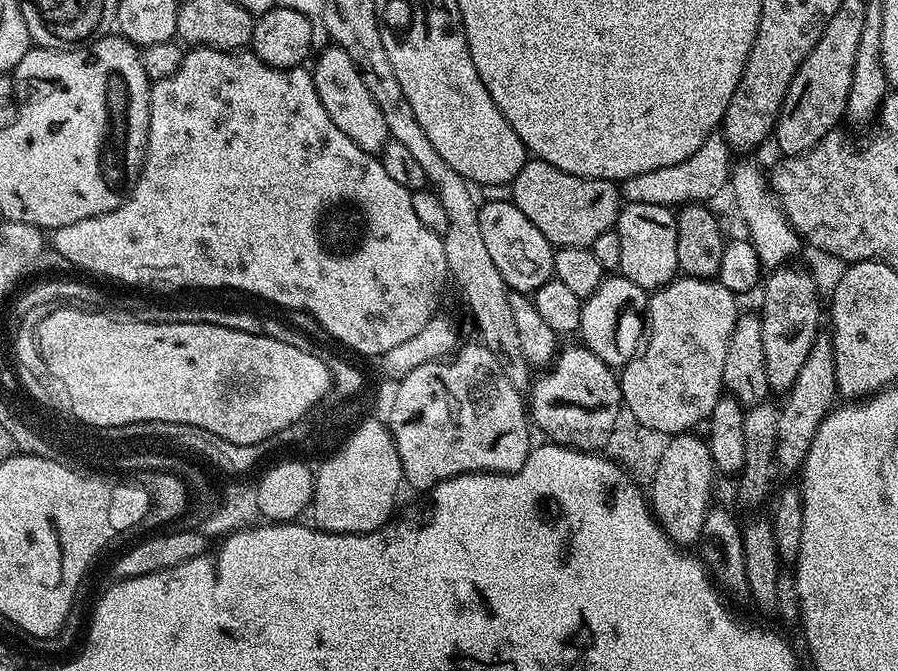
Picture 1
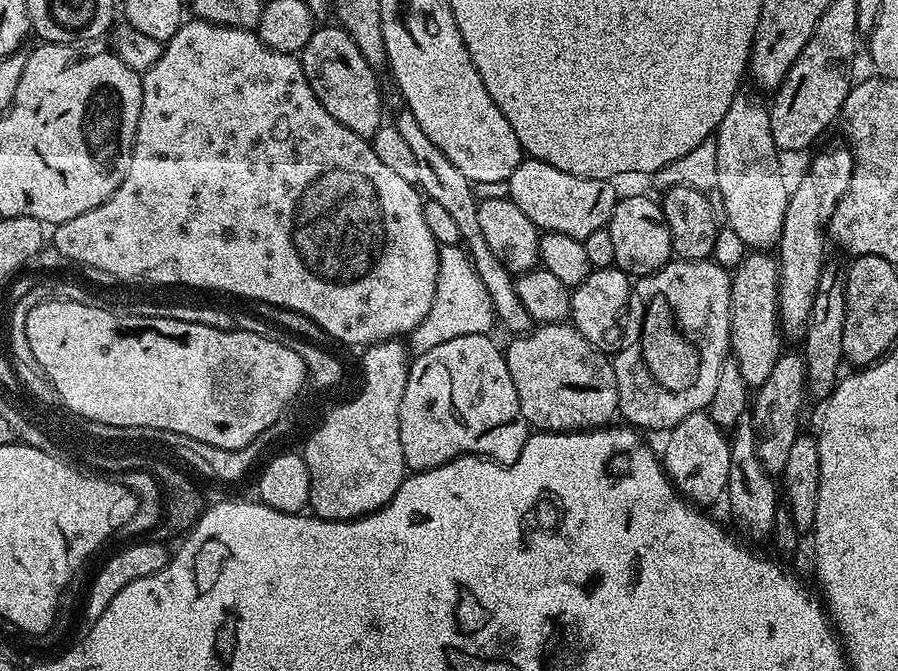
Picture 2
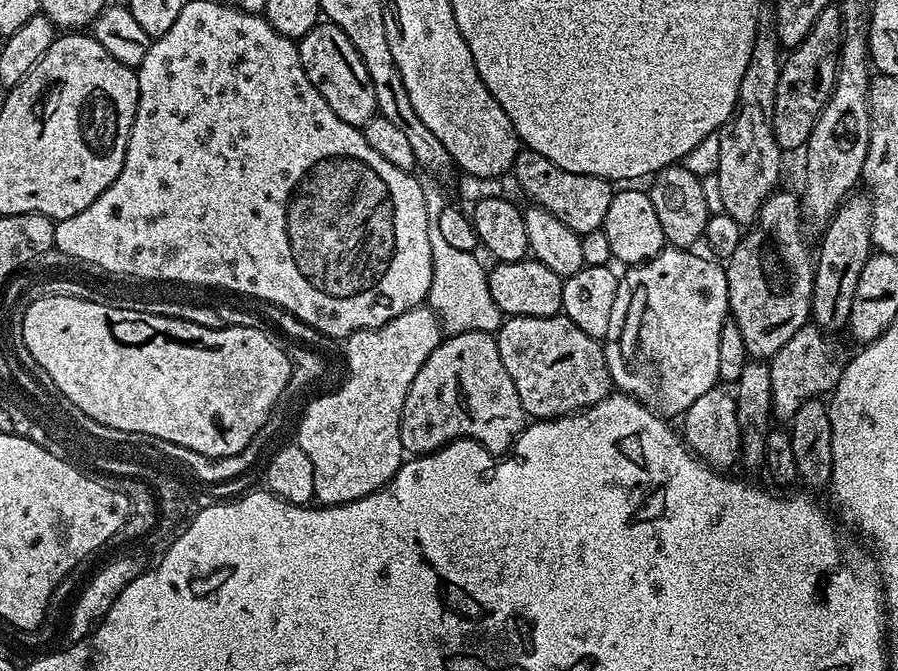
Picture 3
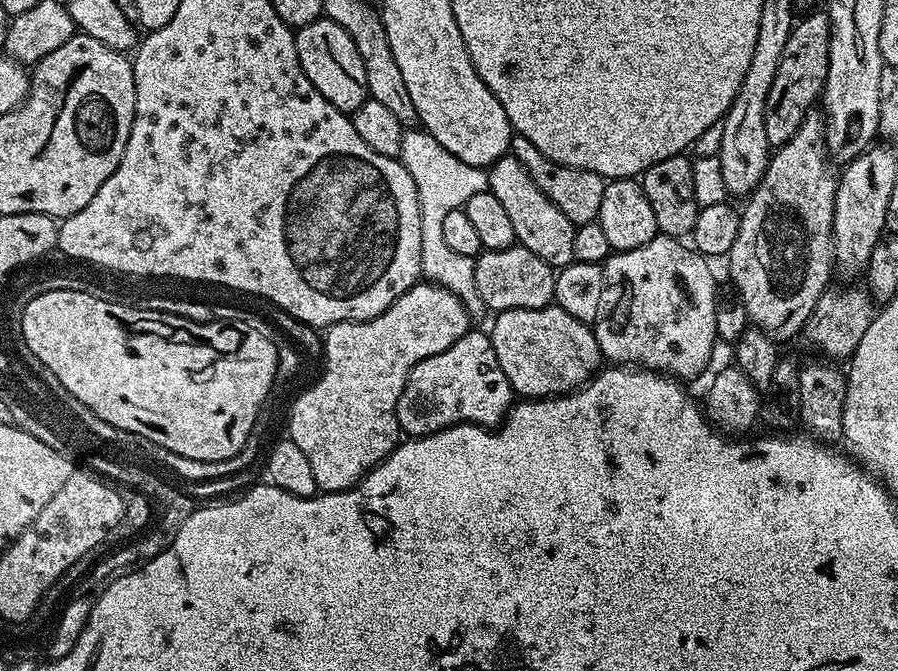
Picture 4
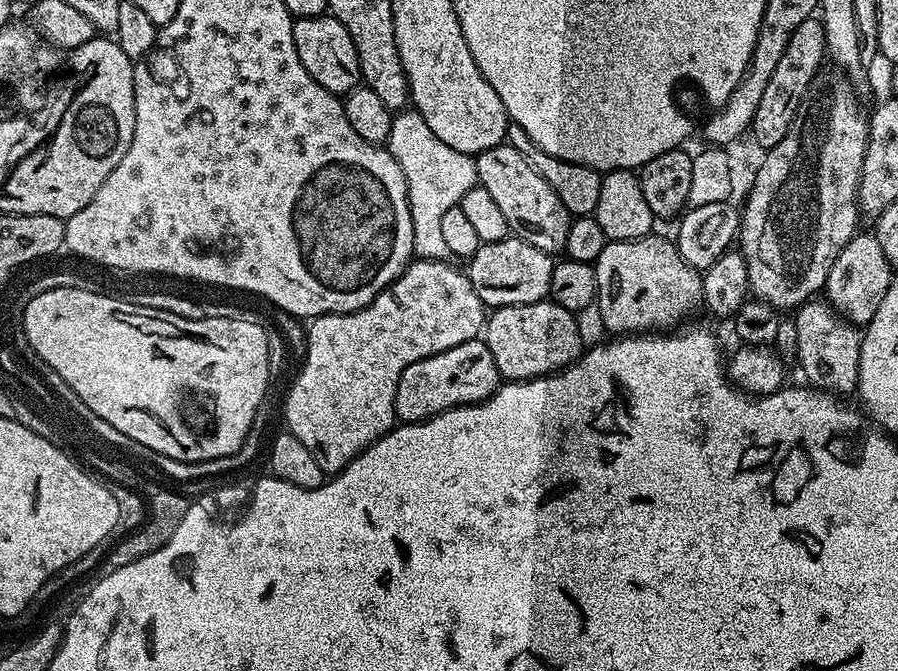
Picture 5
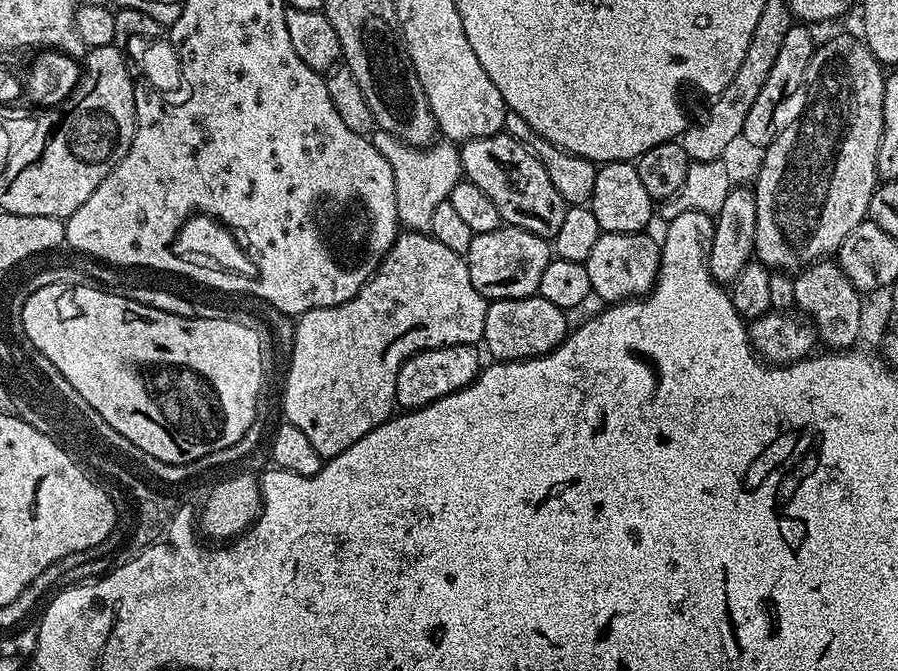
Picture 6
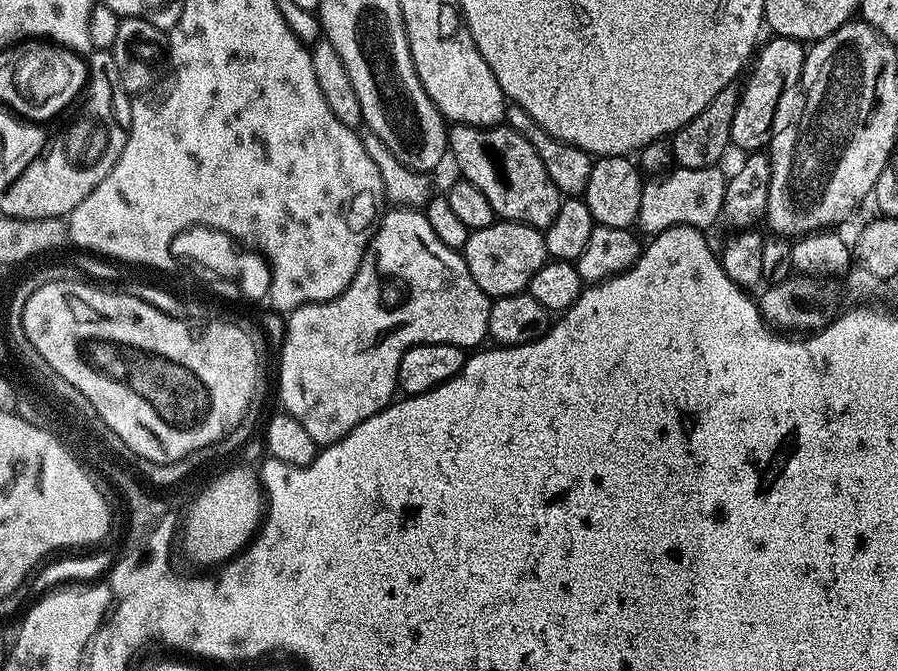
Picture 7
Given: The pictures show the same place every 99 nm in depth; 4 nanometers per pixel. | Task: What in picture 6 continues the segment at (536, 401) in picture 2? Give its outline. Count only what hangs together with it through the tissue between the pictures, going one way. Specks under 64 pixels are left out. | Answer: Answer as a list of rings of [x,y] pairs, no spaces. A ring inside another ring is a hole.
[[[540,295],[527,296],[517,300],[493,300],[486,310],[483,347],[488,347],[493,361],[529,360],[544,356],[560,345],[570,331],[565,309],[546,302]]]

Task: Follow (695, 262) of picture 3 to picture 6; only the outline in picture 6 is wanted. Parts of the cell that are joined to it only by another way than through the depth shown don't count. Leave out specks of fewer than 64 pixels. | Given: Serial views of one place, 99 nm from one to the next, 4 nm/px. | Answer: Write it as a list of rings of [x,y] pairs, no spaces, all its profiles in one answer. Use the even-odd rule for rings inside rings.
[[[601,232],[598,242],[594,242],[594,250],[590,250],[590,258],[586,267],[590,274],[590,286],[593,293],[601,296],[604,302],[627,302],[633,298],[643,298],[652,291],[656,285],[656,278],[660,275],[660,249],[661,241],[648,236],[643,232]]]

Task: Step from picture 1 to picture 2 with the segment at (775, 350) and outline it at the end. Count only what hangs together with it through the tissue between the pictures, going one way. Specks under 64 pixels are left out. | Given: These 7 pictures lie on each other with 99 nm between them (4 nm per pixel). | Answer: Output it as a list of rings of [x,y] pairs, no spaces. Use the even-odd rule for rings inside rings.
[[[824,148],[808,164],[804,177],[791,189],[788,209],[782,222],[782,234],[778,245],[780,285],[778,286],[778,307],[780,307],[780,330],[785,337],[803,337],[808,329],[810,306],[814,306],[814,294],[818,290],[818,278],[826,267],[824,244],[826,229],[842,194],[850,186],[854,170],[852,149]]]

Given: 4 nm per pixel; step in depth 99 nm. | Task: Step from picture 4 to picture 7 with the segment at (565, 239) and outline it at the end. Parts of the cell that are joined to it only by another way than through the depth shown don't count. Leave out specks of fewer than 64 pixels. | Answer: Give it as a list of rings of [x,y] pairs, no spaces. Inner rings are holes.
[[[452,124],[448,130],[448,151],[460,167],[459,175],[486,194],[497,217],[541,230],[554,222],[554,214],[560,209],[561,194],[554,182],[550,182],[542,158],[538,158],[534,146],[530,146],[522,134],[507,126],[475,128],[469,124]]]

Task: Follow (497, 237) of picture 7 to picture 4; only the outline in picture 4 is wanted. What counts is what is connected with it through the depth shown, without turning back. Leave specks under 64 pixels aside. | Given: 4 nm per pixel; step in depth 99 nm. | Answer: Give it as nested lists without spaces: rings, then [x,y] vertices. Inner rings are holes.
[[[513,246],[506,250],[484,250],[475,257],[474,280],[485,309],[493,313],[506,310],[530,310],[546,308],[553,303],[556,294],[556,272],[538,254]]]

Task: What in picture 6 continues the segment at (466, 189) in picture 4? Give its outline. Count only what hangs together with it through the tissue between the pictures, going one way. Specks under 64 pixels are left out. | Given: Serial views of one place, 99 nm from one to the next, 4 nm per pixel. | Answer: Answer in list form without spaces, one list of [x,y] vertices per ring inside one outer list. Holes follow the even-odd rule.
[[[380,129],[375,130],[370,139],[394,172],[395,201],[401,225],[409,231],[428,232],[431,229],[435,207],[447,200],[450,190],[463,177],[459,151],[446,142],[432,144],[427,148],[410,148],[408,144]]]

